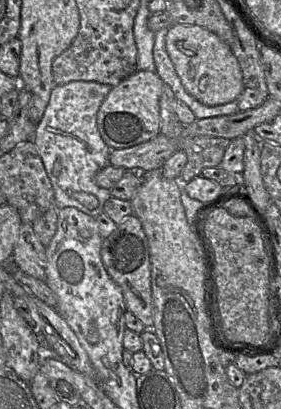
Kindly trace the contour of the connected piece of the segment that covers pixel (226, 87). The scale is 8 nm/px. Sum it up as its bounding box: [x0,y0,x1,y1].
[165,24,244,106]

